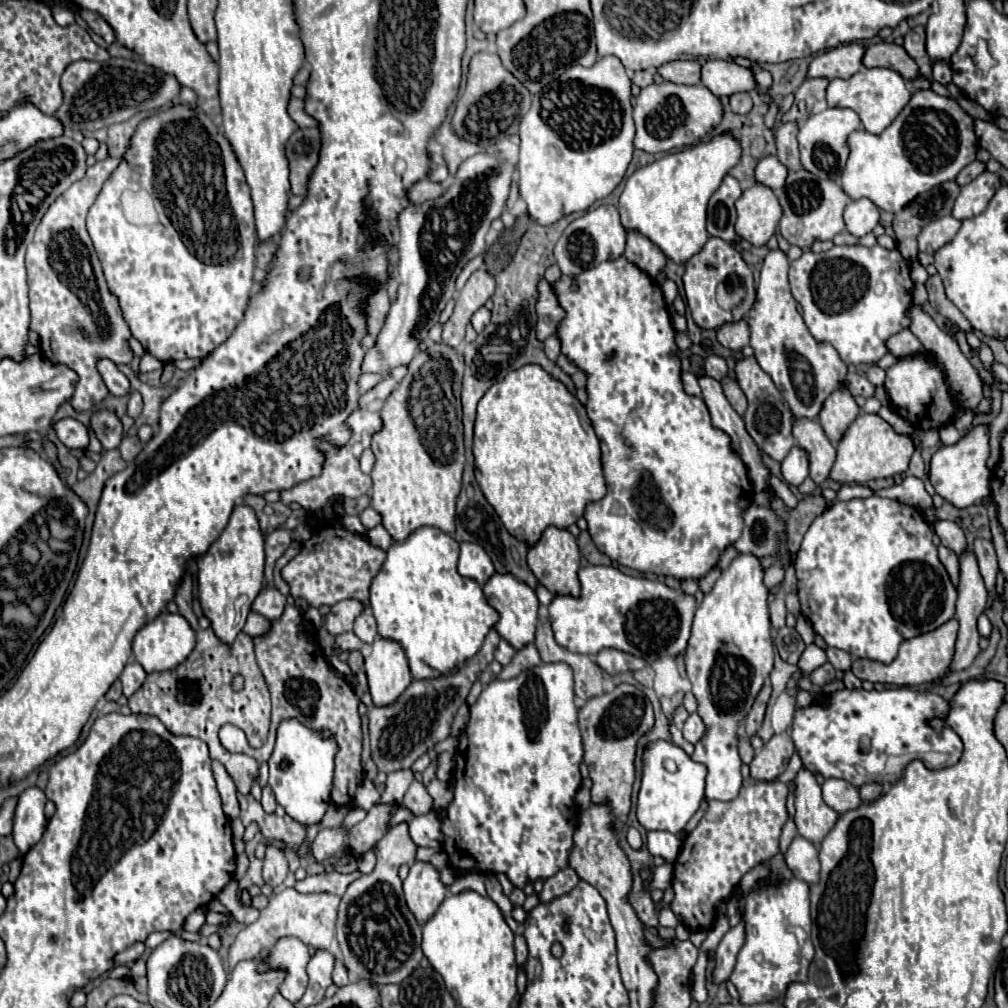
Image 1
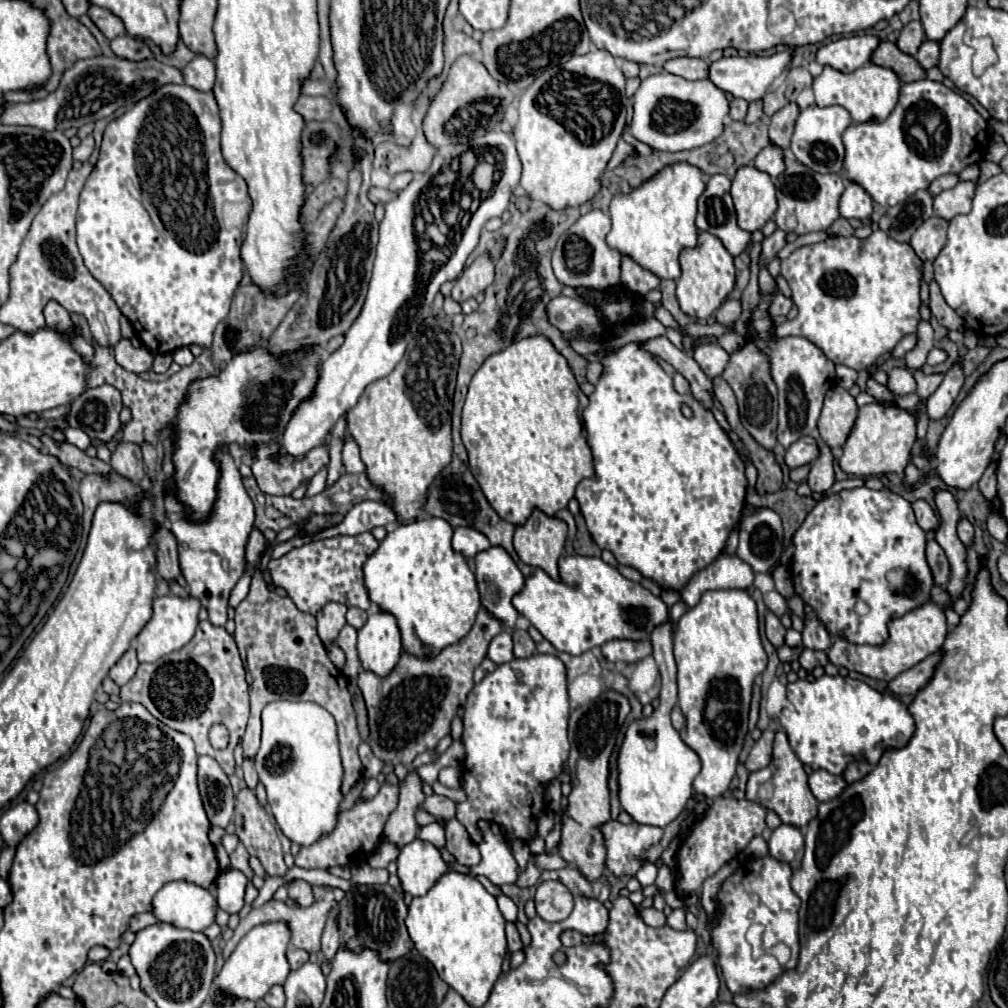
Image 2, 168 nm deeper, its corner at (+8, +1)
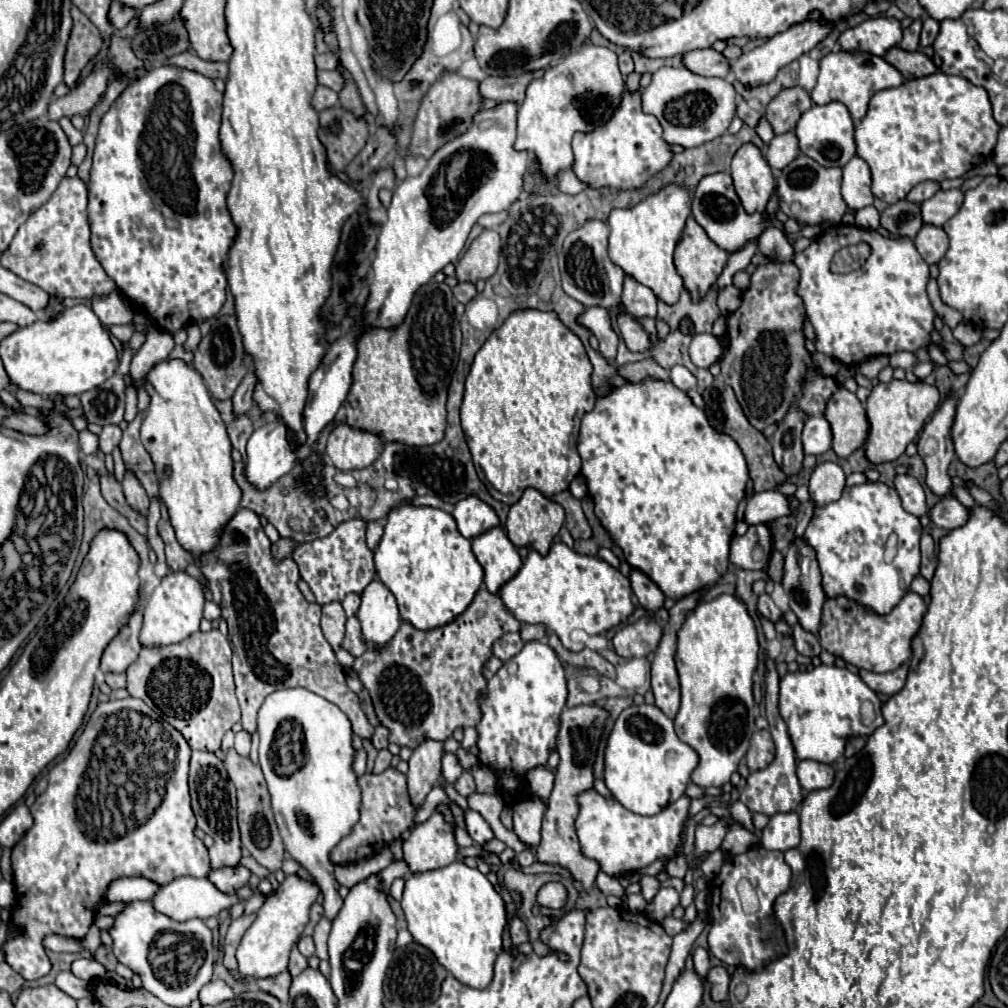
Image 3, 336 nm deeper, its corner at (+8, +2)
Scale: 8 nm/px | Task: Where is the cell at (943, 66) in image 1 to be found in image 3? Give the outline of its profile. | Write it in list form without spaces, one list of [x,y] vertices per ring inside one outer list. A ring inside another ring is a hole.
[[[926,17],[926,19],[924,19],[922,37],[920,37],[920,45],[922,45],[922,47],[928,47],[928,45],[934,43],[934,39],[936,39],[936,35],[938,35],[938,27],[940,27],[940,23],[938,23],[936,19],[932,19],[932,17]]]

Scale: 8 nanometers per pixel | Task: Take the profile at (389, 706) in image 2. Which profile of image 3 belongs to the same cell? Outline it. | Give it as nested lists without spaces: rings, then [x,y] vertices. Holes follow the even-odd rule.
[[[482,583],[474,601],[452,623],[430,631],[420,631],[408,621],[402,621],[400,629],[384,649],[368,647],[364,655],[356,657],[352,669],[368,689],[380,723],[390,729],[390,743],[398,743],[400,747],[408,745],[414,749],[428,737],[446,741],[456,727],[476,727],[482,717],[480,693],[484,693],[488,685],[482,675],[482,667],[492,657],[494,641],[508,631],[520,631],[520,623],[500,603],[500,597],[490,593]]]

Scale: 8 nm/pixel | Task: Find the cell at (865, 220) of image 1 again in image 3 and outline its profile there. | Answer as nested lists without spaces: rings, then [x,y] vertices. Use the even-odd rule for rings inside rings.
[[[858,155],[848,161],[844,167],[844,177],[842,177],[842,197],[850,209],[862,209],[872,205],[874,195],[870,191],[870,169],[864,159]]]

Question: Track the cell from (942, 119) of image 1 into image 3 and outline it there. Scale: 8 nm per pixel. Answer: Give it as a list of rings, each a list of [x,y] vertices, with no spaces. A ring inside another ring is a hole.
[[[932,73],[920,79],[908,79],[900,87],[878,91],[870,99],[868,113],[862,119],[860,127],[856,127],[854,139],[858,145],[856,153],[870,165],[872,193],[886,203],[896,203],[922,181],[962,177],[964,171],[990,161],[996,147],[998,131],[1000,125],[992,117],[992,105],[986,89],[976,87],[956,75]]]

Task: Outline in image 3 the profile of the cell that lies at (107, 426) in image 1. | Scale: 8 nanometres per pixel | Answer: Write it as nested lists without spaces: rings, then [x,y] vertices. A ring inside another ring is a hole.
[[[134,331],[128,349],[122,351],[120,357],[120,365],[116,369],[116,373],[104,381],[100,387],[86,391],[80,395],[82,399],[82,409],[86,415],[88,423],[98,423],[98,425],[110,425],[110,423],[120,423],[124,417],[124,393],[126,393],[126,383],[124,377],[130,369],[130,361],[134,357],[134,353],[138,351],[138,347],[144,343],[146,333],[142,331]]]

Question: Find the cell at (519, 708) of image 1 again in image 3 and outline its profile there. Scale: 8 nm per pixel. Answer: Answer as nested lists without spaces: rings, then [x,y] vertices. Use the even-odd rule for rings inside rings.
[[[528,641],[524,649],[508,659],[502,669],[488,681],[488,691],[482,697],[482,721],[478,723],[478,749],[480,749],[480,763],[492,767],[498,773],[498,787],[506,793],[506,797],[514,797],[518,801],[528,791],[524,787],[522,775],[532,767],[546,765],[550,751],[556,749],[556,733],[560,727],[560,713],[566,705],[568,689],[566,689],[566,675],[562,663],[554,649],[542,641]]]

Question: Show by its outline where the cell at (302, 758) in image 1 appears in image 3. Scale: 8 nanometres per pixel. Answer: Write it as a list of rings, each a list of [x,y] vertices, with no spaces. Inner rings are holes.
[[[290,687],[274,691],[266,697],[258,711],[258,735],[260,735],[260,767],[272,795],[272,811],[280,829],[286,851],[298,861],[320,885],[324,895],[324,911],[332,921],[340,907],[342,897],[338,895],[338,881],[334,879],[334,863],[330,861],[332,849],[352,833],[360,817],[360,785],[352,769],[354,763],[354,731],[348,715],[328,699],[304,689]]]

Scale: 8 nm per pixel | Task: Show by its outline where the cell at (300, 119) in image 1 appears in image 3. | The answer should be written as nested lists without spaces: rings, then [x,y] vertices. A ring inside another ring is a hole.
[[[318,85],[316,87],[316,93],[314,93],[314,99],[312,99],[312,105],[316,107],[316,111],[322,111],[322,109],[328,109],[328,107],[334,107],[338,103],[338,93],[324,87],[324,85]]]

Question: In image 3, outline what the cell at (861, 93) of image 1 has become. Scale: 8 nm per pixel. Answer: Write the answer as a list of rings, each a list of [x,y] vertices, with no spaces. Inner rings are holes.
[[[836,51],[828,53],[820,61],[820,75],[816,81],[816,87],[812,89],[812,101],[816,105],[826,105],[832,101],[844,103],[852,115],[852,119],[860,121],[866,111],[872,95],[882,89],[898,87],[902,85],[902,75],[896,67],[892,67],[884,57],[866,53],[866,51]]]

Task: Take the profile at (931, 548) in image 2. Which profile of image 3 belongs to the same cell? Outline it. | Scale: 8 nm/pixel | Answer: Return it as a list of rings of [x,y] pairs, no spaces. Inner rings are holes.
[[[928,533],[922,535],[920,539],[920,549],[922,549],[922,563],[920,563],[920,575],[924,579],[932,579],[934,571],[936,571],[936,547],[934,547],[934,541]]]

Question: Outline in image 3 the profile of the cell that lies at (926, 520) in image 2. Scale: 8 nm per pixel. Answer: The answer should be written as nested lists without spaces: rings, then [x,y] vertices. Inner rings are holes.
[[[896,475],[894,477],[894,489],[898,491],[902,507],[908,513],[912,513],[916,517],[926,515],[928,507],[926,507],[924,489],[922,489],[922,485],[918,483],[916,477],[912,477],[912,475]]]

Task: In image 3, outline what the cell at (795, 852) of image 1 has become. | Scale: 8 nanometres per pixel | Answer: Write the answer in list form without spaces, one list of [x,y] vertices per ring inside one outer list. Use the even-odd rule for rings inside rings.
[[[796,811],[776,813],[770,817],[768,825],[762,829],[760,843],[766,849],[788,851],[800,843],[800,821]]]

